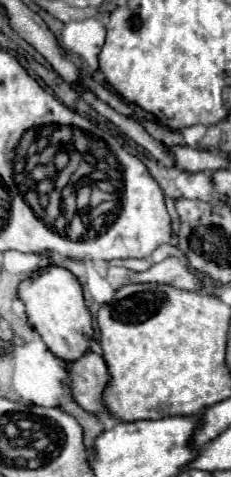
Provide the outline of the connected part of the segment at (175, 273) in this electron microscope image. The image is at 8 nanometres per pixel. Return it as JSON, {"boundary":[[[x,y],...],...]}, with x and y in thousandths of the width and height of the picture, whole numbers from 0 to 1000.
{"boundary":[[[723,539],[714,547],[662,556],[654,564],[619,572],[584,572],[567,589],[576,593],[723,593],[775,606],[818,606],[818,610],[861,610],[879,602],[853,572],[818,568],[810,551],[792,551],[766,539]]]}

